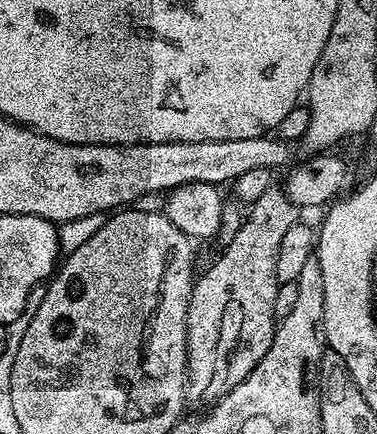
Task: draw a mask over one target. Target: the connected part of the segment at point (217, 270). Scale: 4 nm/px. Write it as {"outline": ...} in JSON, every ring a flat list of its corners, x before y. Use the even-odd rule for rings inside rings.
{"outline":[[273,185,263,193,244,212,242,227,234,235,230,243,224,244,223,252,205,272,196,276,193,292,187,305,187,321,185,322,185,348,187,349,187,365,185,366,185,397,197,409,208,409,235,385,239,385,263,361,263,353,271,349,271,341,275,330,275,297,278,288,275,261,279,261,279,244,291,225,299,222,299,209,287,198,280,186]]}

